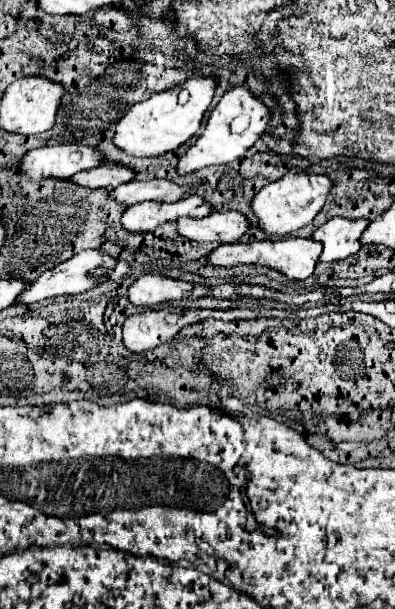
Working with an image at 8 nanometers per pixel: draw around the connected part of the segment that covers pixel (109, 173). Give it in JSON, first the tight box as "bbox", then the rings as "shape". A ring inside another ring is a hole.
{"bbox":[69,164,135,188],"shape":[[[105,164],[105,166],[97,166],[91,170],[83,170],[81,174],[75,174],[73,178],[69,178],[71,184],[83,186],[83,188],[117,188],[129,180],[133,180],[135,172],[131,168],[125,168],[121,164]]]}

